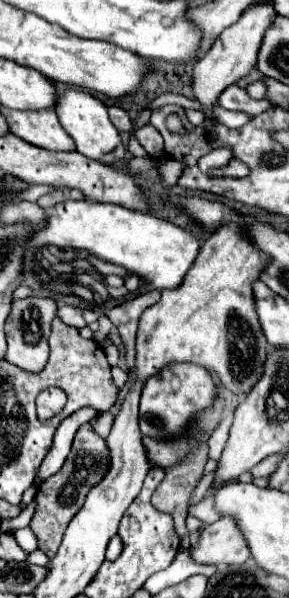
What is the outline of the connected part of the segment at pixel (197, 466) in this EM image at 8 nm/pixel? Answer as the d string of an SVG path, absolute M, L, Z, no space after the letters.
M200 445L196 451L192 451L188 463L180 463L180 467L172 467L172 471L166 471L164 481L160 483L160 487L152 497L152 505L158 511L172 515L180 545L184 549L190 548L190 533L186 528L188 503L192 491L202 479L206 461L208 461L208 447Z

